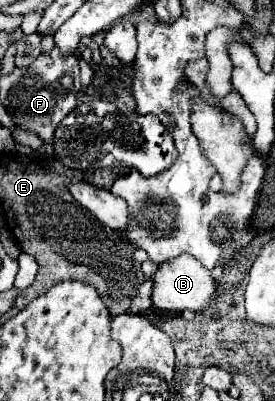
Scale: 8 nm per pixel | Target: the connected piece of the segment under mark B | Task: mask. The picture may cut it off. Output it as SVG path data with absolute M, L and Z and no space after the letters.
M177 256L165 264L159 264L159 268L151 276L153 280L153 292L151 302L159 310L193 310L193 312L205 312L215 296L215 278L203 264L199 264L193 256Z

